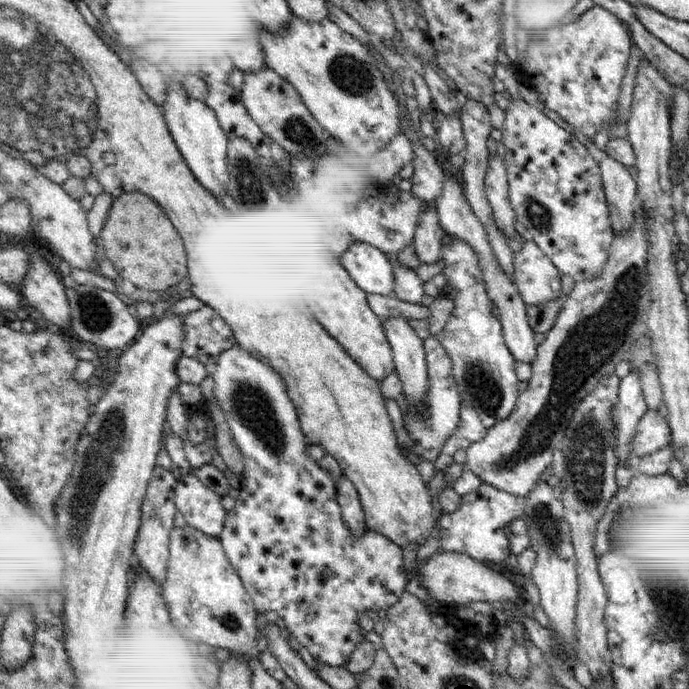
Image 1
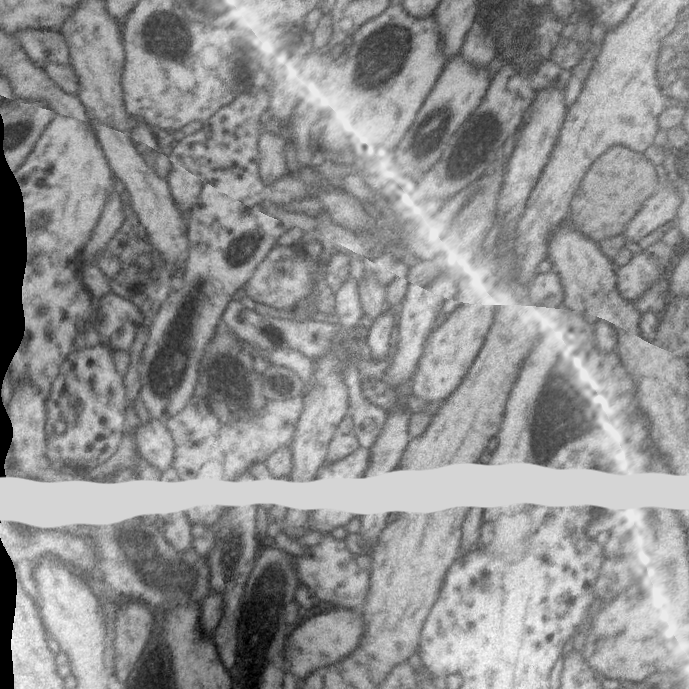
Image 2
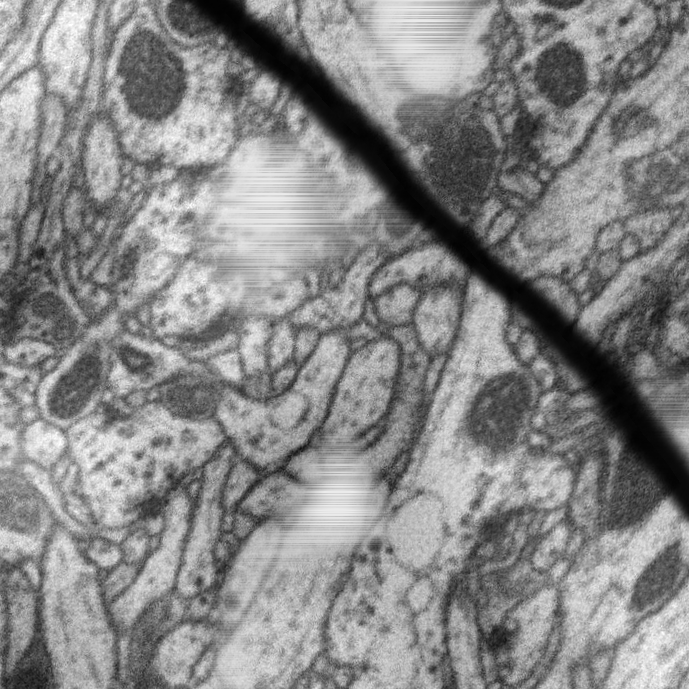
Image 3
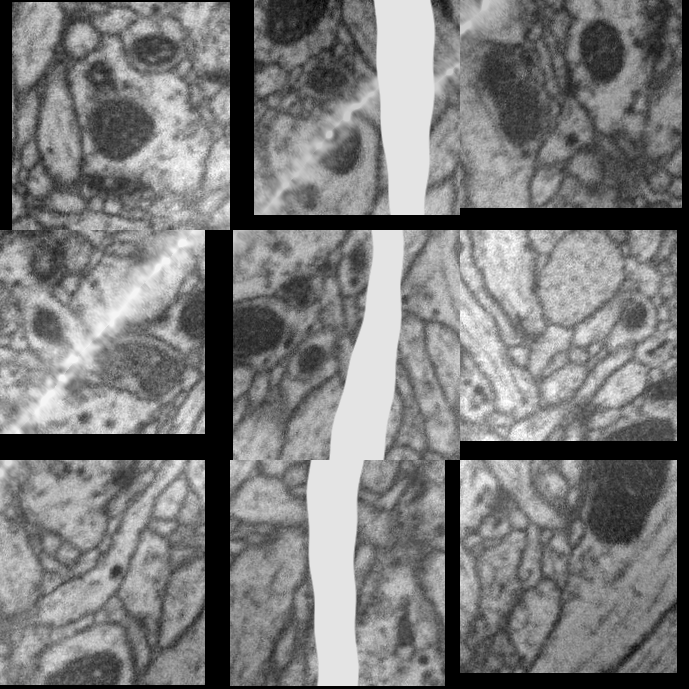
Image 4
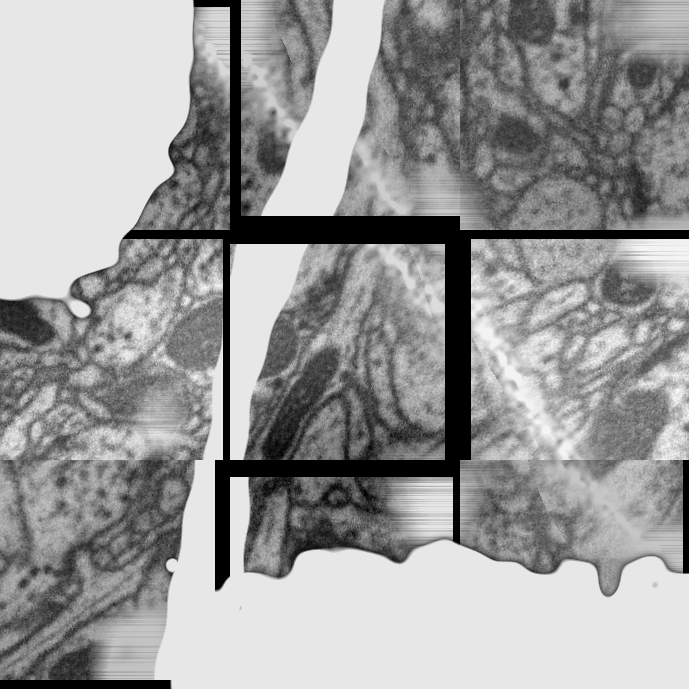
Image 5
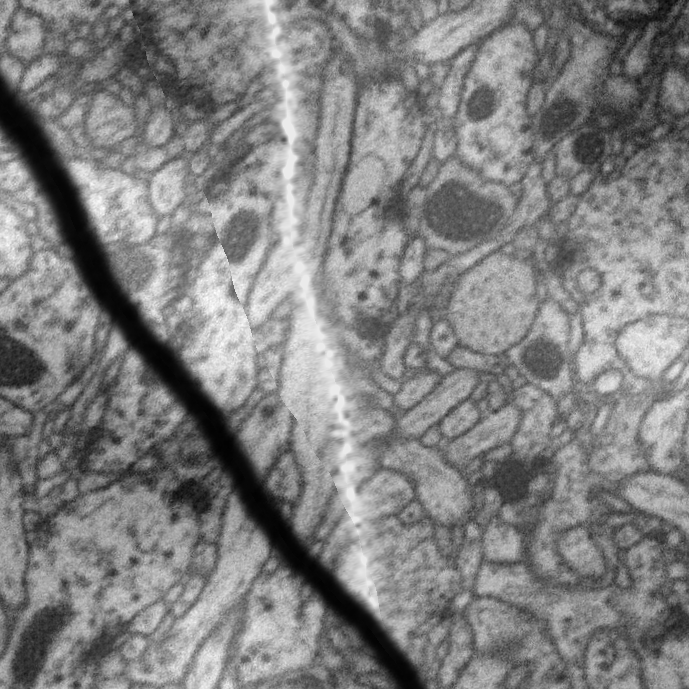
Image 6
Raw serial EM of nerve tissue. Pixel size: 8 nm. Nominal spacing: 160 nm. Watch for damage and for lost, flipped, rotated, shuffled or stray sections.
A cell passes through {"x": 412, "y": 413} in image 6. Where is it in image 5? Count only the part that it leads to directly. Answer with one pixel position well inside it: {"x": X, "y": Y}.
{"x": 558, "y": 301}

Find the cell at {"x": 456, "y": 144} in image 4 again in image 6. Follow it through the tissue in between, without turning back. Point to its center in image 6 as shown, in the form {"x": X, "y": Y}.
{"x": 276, "y": 281}

